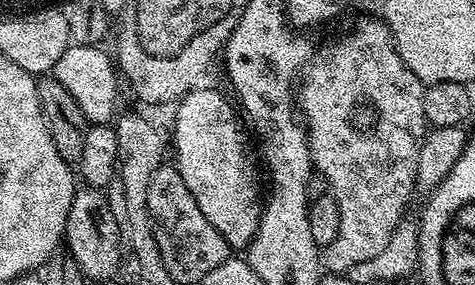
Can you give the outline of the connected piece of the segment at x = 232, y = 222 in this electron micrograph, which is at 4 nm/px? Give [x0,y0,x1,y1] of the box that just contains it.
[172,88,263,251]

